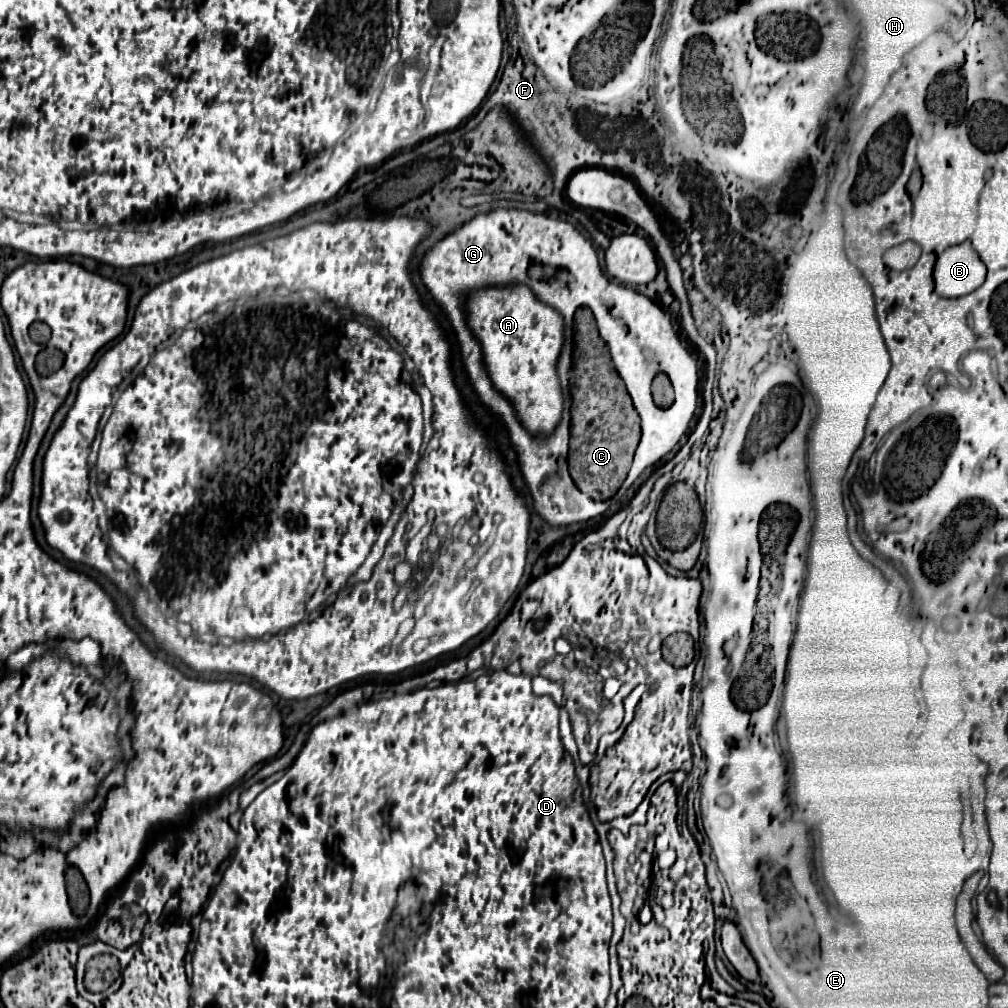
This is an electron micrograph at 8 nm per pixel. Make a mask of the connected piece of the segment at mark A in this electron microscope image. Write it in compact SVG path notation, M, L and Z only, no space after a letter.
M493 286L493 290L477 290L477 294L469 294L465 300L465 314L469 330L473 330L475 338L481 342L483 364L495 390L511 402L521 426L531 436L549 438L563 414L563 390L557 378L557 362L561 346L565 344L565 322L561 314L551 306L537 302L527 286Z

